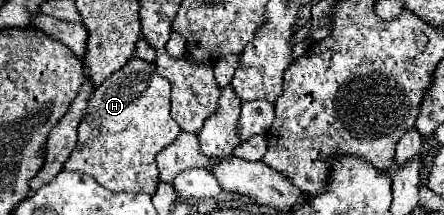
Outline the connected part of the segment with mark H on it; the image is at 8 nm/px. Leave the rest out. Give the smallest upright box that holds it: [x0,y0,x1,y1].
[64,57,180,195]

